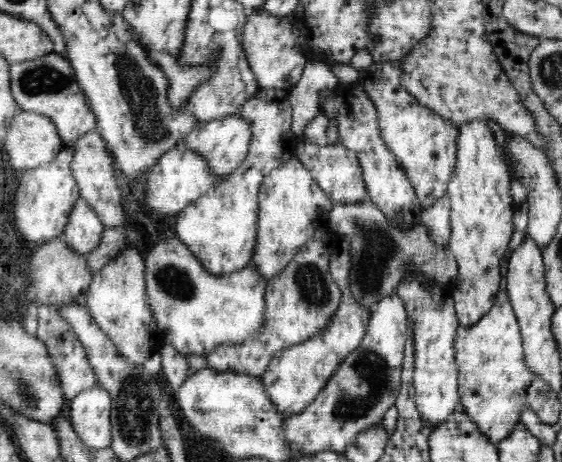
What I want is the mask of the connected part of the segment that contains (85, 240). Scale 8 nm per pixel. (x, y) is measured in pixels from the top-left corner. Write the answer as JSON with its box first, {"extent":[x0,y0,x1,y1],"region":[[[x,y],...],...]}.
{"extent":[63,197,104,255],"region":[[[78,197],[63,230],[65,243],[74,252],[87,255],[101,243],[104,229],[102,221],[90,205]]]}

